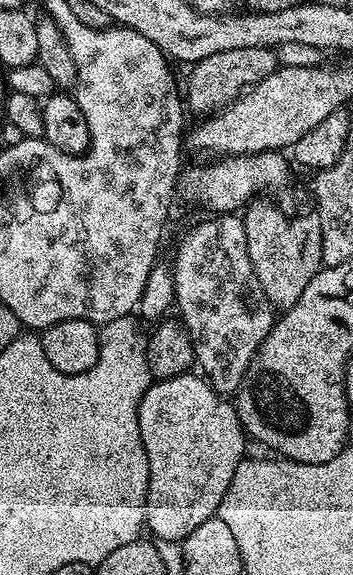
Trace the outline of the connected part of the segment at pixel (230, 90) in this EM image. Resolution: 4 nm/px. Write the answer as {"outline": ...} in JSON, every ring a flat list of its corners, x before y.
{"outline":[[246,48,245,50,225,50,221,54,209,54,209,58,201,58,196,64,190,65,191,74,187,78,187,92,185,88,185,108,188,113,196,112,199,118,214,115,239,98,248,88,254,87,262,79,273,74,277,67,277,56,269,48]]}

